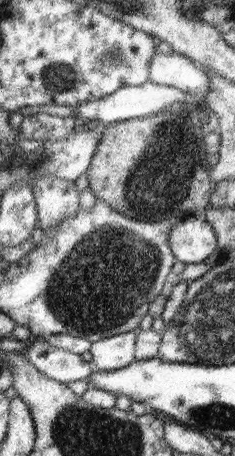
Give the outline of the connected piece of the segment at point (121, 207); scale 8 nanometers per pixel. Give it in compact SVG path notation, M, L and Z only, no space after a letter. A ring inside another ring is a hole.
M170 109L156 115L106 125L87 170L89 188L98 200L132 219L147 223L164 219L175 220L179 216L192 213L200 214L205 206L209 206L213 182L207 168L201 164L203 160L199 144L191 134L192 130L189 130L185 118L180 112Z

